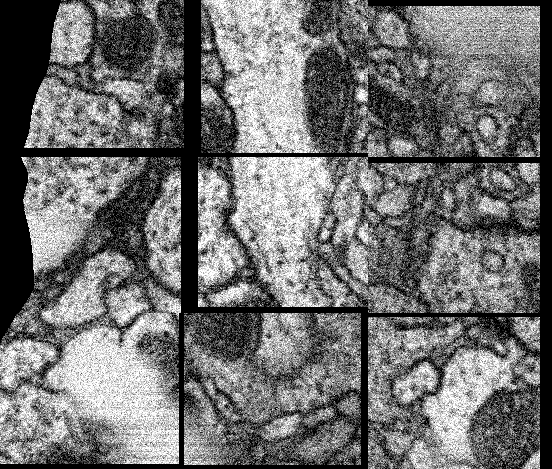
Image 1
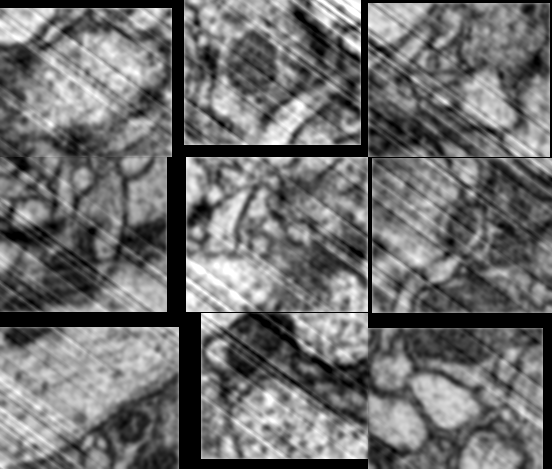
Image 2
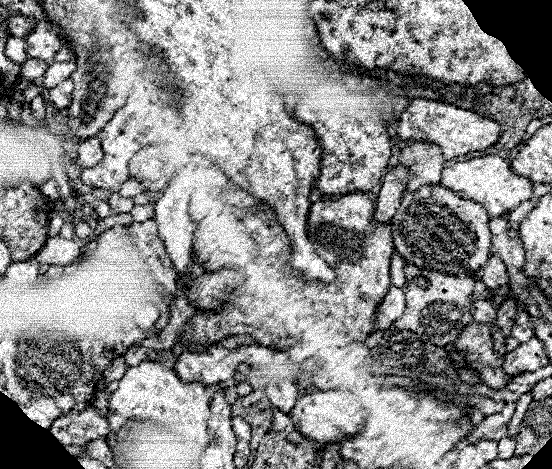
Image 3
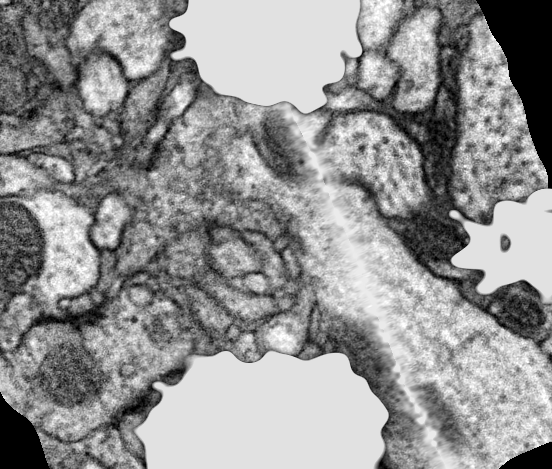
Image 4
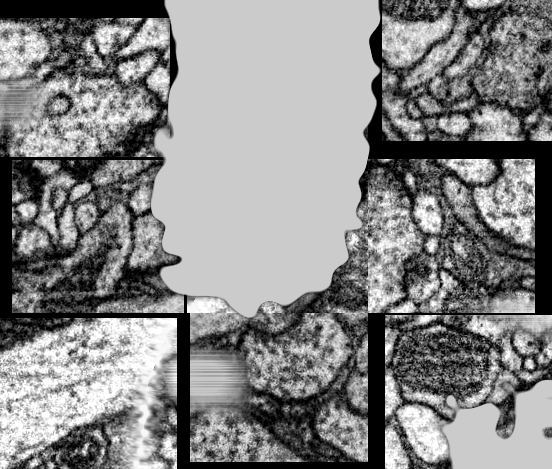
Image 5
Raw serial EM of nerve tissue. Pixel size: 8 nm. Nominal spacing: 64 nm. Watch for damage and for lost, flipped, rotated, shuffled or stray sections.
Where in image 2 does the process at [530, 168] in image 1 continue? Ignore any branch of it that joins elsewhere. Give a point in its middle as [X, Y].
[145, 17]

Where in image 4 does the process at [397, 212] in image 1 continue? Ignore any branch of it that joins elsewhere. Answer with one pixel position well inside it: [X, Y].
[245, 341]

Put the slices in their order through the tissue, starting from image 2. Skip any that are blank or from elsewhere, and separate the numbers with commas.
2, 5, 3, 4, 1

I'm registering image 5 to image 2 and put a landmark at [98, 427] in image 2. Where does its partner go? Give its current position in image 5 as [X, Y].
[48, 447]

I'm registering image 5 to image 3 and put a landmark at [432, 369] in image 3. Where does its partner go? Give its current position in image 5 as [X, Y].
[499, 268]

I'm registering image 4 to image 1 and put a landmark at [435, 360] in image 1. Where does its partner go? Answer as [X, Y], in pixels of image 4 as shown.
[109, 252]

